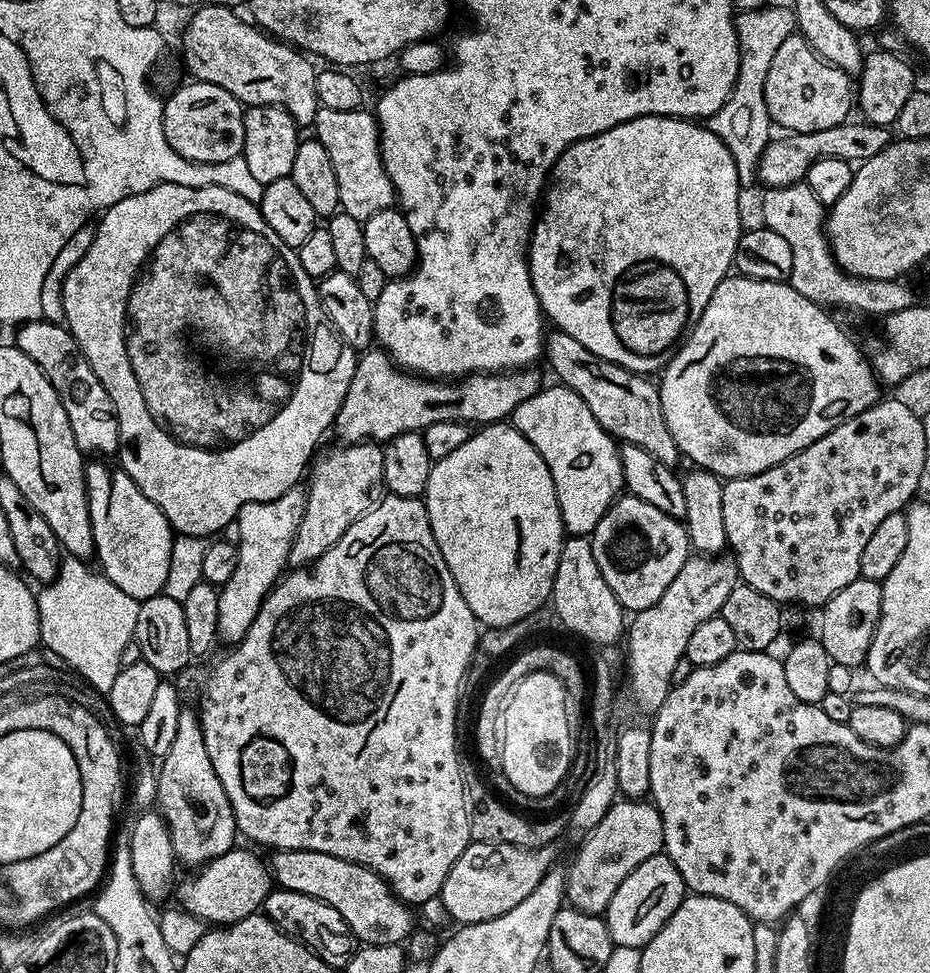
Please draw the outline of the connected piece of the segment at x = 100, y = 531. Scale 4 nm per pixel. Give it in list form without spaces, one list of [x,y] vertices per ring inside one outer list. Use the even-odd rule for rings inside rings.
[[[89,463],[84,473],[84,485],[88,491],[90,526],[94,530],[94,546],[96,547],[94,556],[95,559],[100,559],[99,571],[103,572],[104,577],[110,582],[114,582],[118,590],[130,594],[130,598],[135,600],[149,600],[161,595],[166,586],[174,537],[166,514],[162,514],[162,510],[158,510],[158,506],[154,506],[154,502],[150,502],[150,498],[146,498],[146,494],[142,494],[142,490],[134,486],[134,482],[124,473],[123,468],[115,463]]]

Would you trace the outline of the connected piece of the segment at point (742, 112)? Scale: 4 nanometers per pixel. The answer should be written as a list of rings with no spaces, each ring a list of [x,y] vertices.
[[[772,4],[769,8],[748,8],[741,16],[739,13],[735,17],[735,22],[740,47],[738,78],[727,102],[714,115],[707,117],[706,127],[722,140],[726,150],[730,150],[741,189],[748,190],[752,183],[757,183],[756,163],[774,132],[772,119],[766,110],[766,73],[770,71],[770,61],[778,46],[796,32],[796,13],[791,7],[779,8]]]

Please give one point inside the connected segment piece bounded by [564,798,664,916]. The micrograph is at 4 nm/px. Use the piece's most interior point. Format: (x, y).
(631, 830)

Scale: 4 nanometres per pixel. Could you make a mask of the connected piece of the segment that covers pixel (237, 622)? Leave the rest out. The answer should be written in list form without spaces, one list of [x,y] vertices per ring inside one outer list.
[[[297,486],[286,490],[286,494],[273,500],[250,502],[242,506],[240,513],[236,515],[234,522],[238,526],[240,535],[240,543],[236,545],[237,565],[229,580],[219,589],[216,634],[221,645],[239,644],[246,630],[250,630],[254,618],[258,618],[258,610],[262,602],[285,575],[290,546],[302,522],[305,495],[305,489]]]

